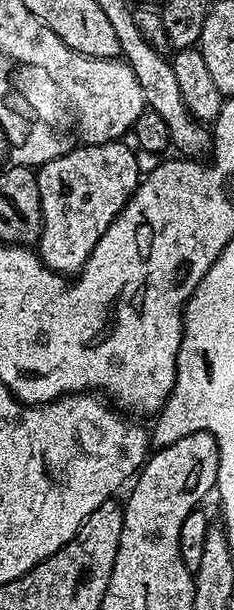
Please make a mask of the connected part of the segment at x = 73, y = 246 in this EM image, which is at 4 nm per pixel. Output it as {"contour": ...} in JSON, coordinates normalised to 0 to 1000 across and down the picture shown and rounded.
{"contour":[[[479,230],[466,236],[342,236],[295,241],[282,252],[167,270],[154,290],[162,318],[179,325],[188,374],[171,380],[162,418],[218,446],[338,448],[385,423],[402,403],[419,403],[419,390],[453,384],[470,364],[487,364],[496,352],[573,318],[607,293],[607,280],[598,282],[598,269],[581,264],[585,251],[551,243],[513,230]]]}

